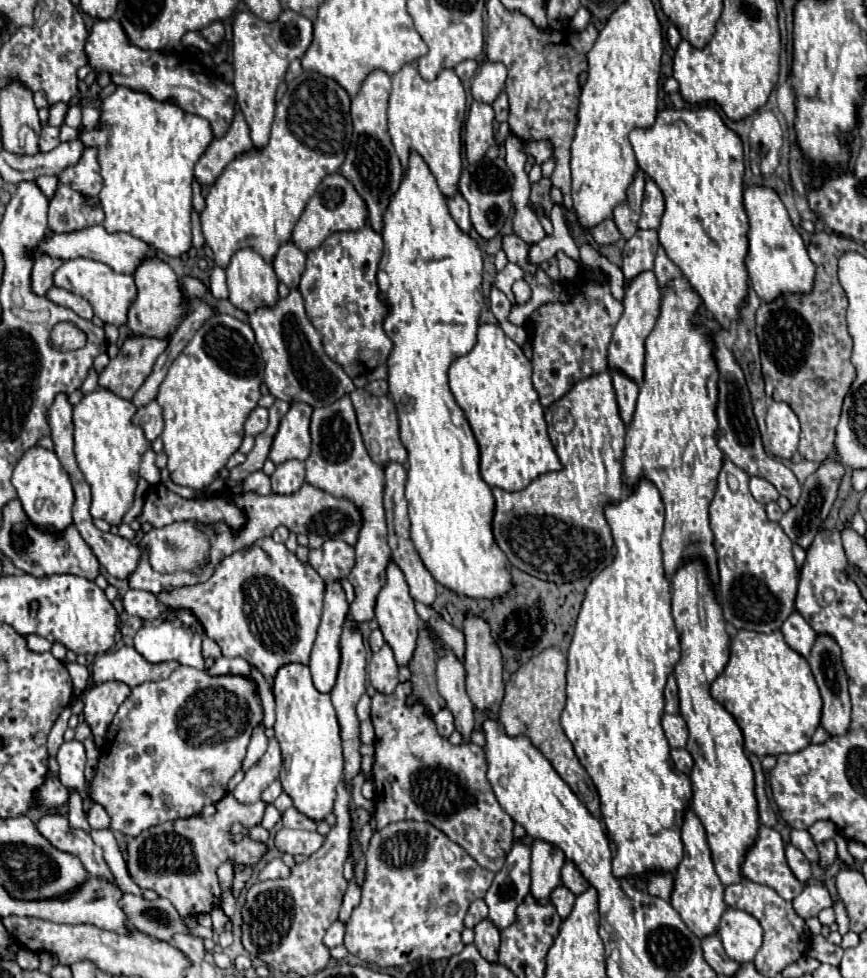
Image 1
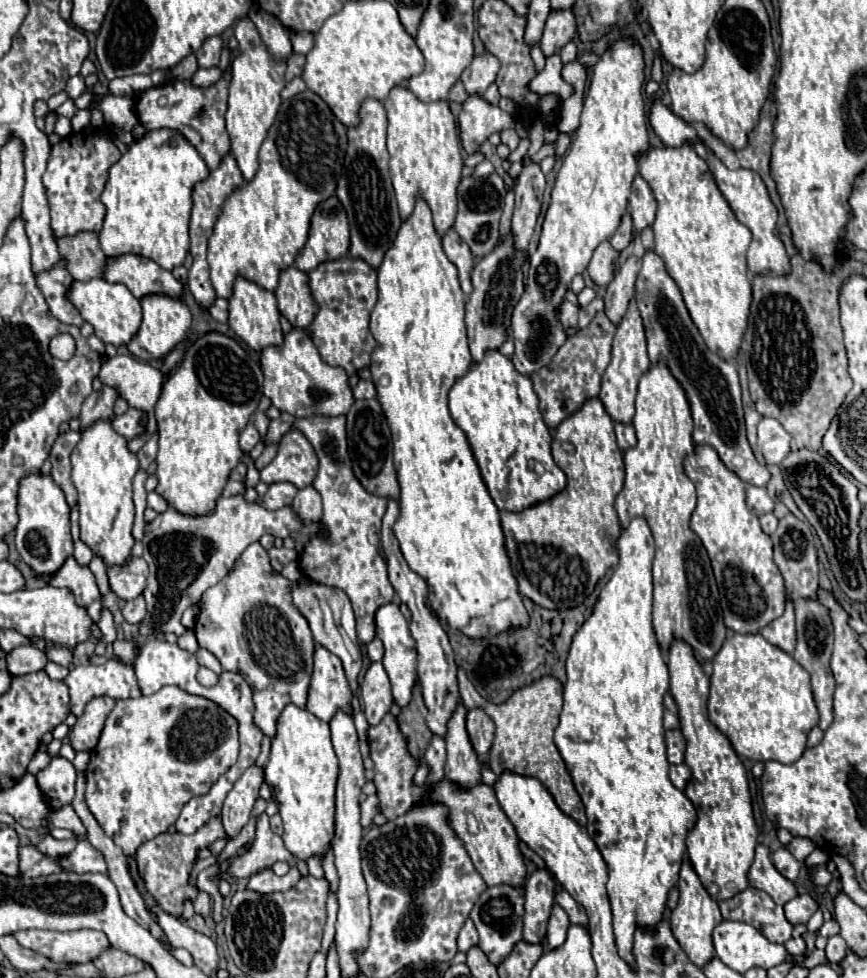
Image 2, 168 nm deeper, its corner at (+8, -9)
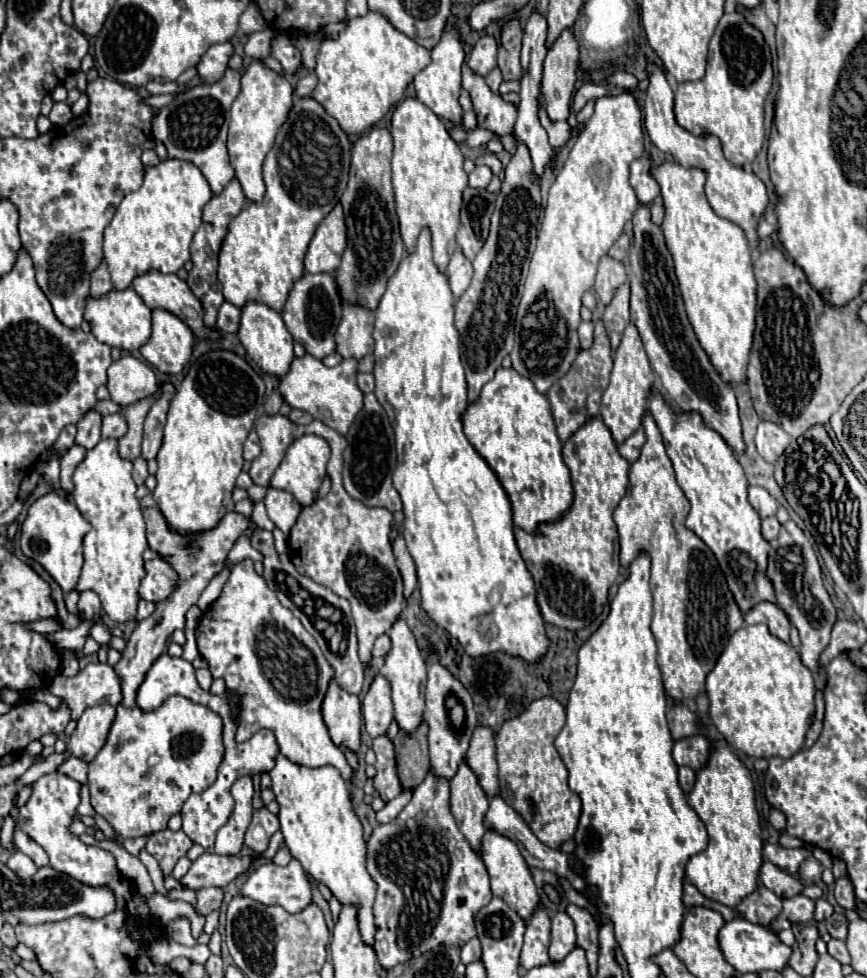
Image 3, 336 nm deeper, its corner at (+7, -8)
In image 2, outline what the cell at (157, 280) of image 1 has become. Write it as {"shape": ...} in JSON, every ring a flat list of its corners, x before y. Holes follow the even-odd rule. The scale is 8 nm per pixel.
{"shape":[[145,295,141,299,141,309,143,309,143,321,135,337,127,343,127,349,143,359,143,361,155,361,167,355,177,343,185,339,185,333,191,325,191,313,189,307,179,299,171,295]]}

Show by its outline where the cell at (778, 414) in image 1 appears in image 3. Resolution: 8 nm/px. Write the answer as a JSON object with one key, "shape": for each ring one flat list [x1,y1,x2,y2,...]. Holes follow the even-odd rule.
{"shape":[[760,422,756,430,756,450,766,462,776,462,786,446,790,444,790,436,782,430,782,426,772,422]]}

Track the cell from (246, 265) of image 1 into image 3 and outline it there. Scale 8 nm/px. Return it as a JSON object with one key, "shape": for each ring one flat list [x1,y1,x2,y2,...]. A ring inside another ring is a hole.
{"shape":[[248,302,242,310,242,324,238,330,238,338,240,338,242,346,246,348,248,356,258,364,258,368,262,368,266,374,276,376,276,378,286,376,286,372,290,370,290,364,294,360,294,348,292,348,294,340,278,312,274,312,272,308,264,306,264,304]]}

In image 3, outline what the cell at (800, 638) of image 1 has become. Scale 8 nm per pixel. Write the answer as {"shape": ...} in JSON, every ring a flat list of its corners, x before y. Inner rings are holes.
{"shape":[[758,602,754,608,750,608,750,612,744,614,744,620,746,620,746,624,764,622,774,636,778,636,780,640,788,642,790,622,788,622,786,614,772,602]]}

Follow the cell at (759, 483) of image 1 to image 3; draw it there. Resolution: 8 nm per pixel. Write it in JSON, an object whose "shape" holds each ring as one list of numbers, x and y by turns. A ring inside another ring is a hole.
{"shape":[[750,486,748,488,748,500,750,500,752,508,758,512,760,518,768,518,768,516,774,516,776,514,778,502,764,488]]}

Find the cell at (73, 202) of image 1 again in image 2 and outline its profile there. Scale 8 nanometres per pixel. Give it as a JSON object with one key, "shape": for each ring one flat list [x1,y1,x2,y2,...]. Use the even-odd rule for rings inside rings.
{"shape":[[81,231,69,237,57,237,57,247,73,279,89,281,101,277,105,269,105,253,99,247,97,233]]}

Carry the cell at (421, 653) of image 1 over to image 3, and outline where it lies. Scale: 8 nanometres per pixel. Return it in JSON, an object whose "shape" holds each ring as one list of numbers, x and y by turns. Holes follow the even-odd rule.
{"shape":[[426,722,420,724,420,728,408,736,404,732,398,732,394,738,394,750,396,750,396,762,398,762,398,778,402,784,402,790,412,790,430,772,430,760,428,760,428,740,426,740]]}

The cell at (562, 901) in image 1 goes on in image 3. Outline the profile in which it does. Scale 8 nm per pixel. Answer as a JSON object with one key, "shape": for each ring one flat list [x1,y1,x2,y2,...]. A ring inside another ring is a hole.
{"shape":[[558,912,552,918,552,942,550,942,550,960,564,960,576,948,574,922,566,912]]}

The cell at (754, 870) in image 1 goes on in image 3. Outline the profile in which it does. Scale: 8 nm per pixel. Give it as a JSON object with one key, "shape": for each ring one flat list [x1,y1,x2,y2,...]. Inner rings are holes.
{"shape":[[764,862,762,870,760,870,760,880,766,888,770,888,778,898,792,898,796,894,802,892,802,884,798,878,786,874,784,870,780,870,778,866,774,866,772,862]]}

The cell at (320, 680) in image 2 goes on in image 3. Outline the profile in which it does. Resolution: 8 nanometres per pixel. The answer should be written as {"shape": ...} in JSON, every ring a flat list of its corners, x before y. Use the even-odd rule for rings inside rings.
{"shape":[[332,680,322,704,322,714,332,742,338,748,342,746,350,748,350,752,356,754,360,748,360,726,362,726,358,696,344,692]]}

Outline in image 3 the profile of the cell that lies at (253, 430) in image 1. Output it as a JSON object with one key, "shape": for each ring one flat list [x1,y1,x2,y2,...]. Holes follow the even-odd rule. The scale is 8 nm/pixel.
{"shape":[[252,430,244,442,244,460,254,460,260,456,260,440,258,440,258,434]]}

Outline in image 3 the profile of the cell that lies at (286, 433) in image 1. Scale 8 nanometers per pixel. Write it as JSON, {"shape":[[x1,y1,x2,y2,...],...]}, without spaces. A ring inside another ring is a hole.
{"shape":[[300,436,298,440,294,440,286,452,286,458,282,460,282,464,278,466,278,470,274,472,270,486,278,488,278,490,286,490,290,492,302,506,310,506,316,496,318,496,318,488,326,476,326,462,330,458,330,446,324,438,320,436]]}

